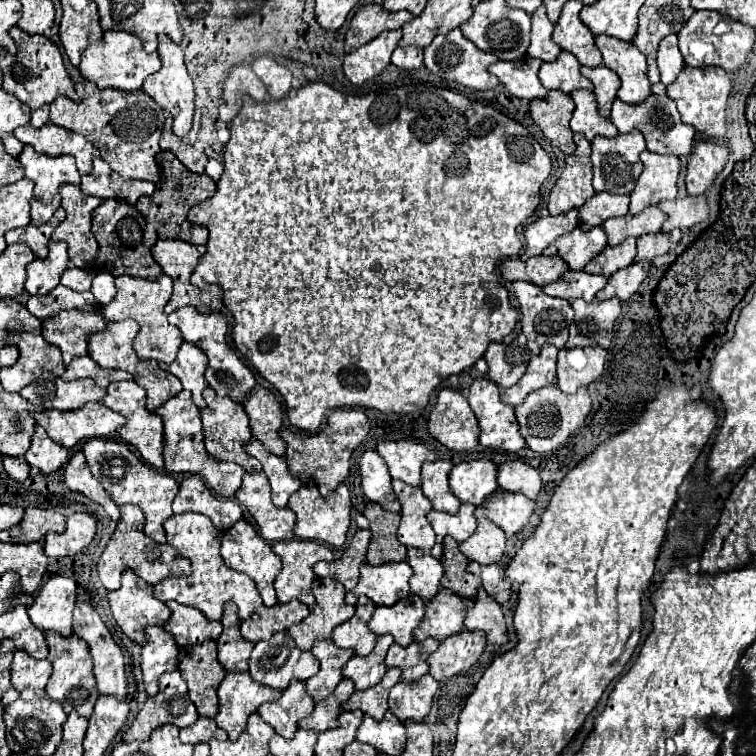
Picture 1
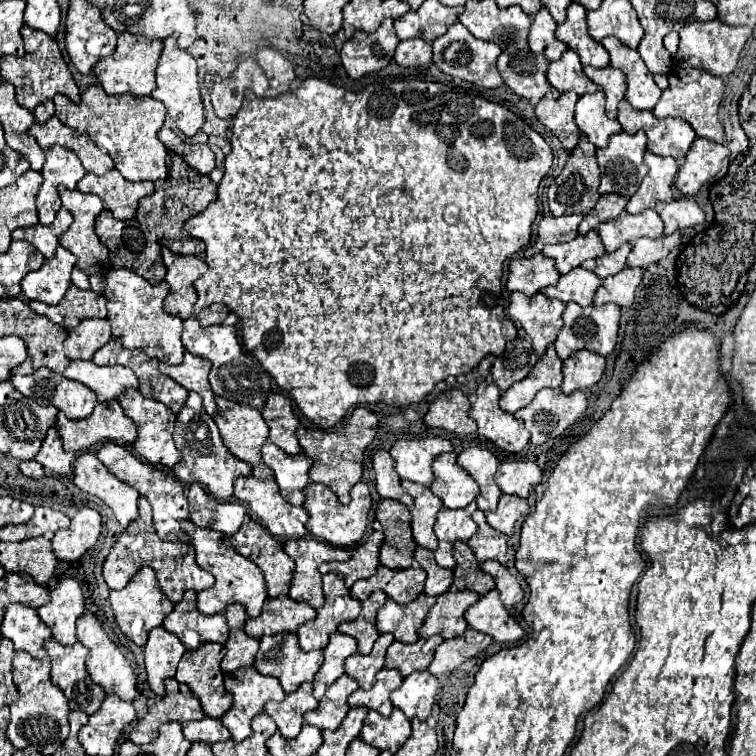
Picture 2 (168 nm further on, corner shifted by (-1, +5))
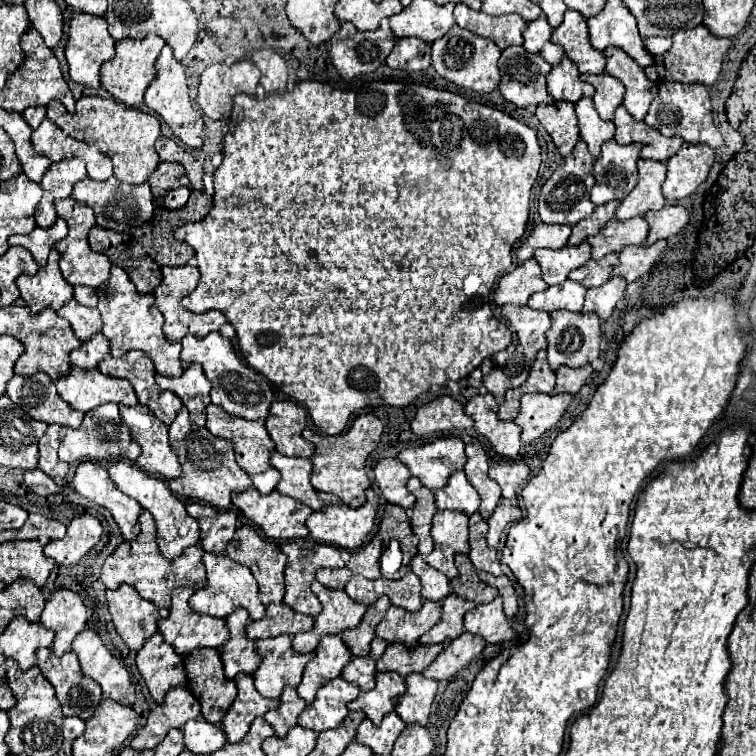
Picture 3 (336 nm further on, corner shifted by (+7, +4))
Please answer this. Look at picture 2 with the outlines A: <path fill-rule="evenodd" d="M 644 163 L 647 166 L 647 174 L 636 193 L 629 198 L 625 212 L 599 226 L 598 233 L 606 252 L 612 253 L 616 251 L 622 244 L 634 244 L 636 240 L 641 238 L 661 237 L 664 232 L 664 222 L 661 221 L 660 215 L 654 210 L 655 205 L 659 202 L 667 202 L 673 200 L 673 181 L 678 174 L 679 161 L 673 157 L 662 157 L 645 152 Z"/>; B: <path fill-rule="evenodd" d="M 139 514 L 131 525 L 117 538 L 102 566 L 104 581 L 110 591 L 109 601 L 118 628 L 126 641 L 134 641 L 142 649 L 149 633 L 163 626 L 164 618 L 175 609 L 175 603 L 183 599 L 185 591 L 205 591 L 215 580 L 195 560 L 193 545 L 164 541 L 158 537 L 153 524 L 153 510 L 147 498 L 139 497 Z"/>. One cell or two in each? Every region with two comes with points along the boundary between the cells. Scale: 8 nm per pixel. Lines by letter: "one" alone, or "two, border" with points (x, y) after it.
A: two, border (653, 209), (647, 208), (635, 214), (625, 212)
B: two, border (111, 590), (122, 588), (141, 567), (149, 566), (152, 569), (157, 586), (174, 603)

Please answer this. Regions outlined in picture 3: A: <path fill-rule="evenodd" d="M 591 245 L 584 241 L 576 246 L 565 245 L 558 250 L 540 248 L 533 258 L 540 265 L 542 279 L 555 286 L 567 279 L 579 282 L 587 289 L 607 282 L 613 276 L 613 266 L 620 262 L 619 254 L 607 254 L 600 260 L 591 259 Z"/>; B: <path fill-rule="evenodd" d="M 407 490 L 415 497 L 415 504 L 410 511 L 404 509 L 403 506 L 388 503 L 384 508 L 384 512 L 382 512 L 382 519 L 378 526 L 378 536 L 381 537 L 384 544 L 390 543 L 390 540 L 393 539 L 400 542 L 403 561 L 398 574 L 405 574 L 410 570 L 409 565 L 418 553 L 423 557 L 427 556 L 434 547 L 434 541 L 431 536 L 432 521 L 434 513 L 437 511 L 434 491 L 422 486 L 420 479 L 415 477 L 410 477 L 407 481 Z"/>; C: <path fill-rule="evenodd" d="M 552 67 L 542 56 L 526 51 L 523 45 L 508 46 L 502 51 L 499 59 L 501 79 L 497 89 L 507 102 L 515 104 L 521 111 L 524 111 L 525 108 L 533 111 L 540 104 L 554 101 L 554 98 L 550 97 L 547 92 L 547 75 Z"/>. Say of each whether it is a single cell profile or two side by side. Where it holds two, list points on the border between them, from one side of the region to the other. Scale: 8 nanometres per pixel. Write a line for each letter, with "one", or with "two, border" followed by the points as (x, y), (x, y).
A: two, border (591, 259), (574, 268), (567, 275), (568, 278)
B: two, border (409, 511), (408, 521), (411, 532), (417, 539), (416, 550), (418, 552)
C: one

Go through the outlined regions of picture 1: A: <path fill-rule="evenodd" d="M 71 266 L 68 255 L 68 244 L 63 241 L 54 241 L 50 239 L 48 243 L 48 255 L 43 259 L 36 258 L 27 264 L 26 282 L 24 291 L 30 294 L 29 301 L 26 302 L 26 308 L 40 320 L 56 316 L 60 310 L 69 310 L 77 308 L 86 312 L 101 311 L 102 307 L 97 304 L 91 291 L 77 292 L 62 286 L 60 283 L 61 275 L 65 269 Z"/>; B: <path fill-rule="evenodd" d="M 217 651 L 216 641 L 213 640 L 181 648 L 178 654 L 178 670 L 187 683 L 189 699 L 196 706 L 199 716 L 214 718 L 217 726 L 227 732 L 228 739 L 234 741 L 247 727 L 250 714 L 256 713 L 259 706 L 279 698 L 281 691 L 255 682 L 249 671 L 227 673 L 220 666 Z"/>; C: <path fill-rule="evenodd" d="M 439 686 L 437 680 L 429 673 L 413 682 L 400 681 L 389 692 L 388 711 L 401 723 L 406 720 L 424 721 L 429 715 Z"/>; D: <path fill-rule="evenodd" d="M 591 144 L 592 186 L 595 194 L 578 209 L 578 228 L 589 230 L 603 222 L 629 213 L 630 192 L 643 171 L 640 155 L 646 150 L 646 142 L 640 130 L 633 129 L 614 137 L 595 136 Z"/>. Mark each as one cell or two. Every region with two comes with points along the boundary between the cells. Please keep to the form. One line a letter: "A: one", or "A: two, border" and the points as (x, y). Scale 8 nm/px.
A: two, border (59, 283), (45, 294), (30, 295)
B: two, border (227, 673), (216, 690), (217, 712), (214, 717)
C: one
D: two, border (595, 193), (598, 191), (608, 191), (615, 194), (629, 195)

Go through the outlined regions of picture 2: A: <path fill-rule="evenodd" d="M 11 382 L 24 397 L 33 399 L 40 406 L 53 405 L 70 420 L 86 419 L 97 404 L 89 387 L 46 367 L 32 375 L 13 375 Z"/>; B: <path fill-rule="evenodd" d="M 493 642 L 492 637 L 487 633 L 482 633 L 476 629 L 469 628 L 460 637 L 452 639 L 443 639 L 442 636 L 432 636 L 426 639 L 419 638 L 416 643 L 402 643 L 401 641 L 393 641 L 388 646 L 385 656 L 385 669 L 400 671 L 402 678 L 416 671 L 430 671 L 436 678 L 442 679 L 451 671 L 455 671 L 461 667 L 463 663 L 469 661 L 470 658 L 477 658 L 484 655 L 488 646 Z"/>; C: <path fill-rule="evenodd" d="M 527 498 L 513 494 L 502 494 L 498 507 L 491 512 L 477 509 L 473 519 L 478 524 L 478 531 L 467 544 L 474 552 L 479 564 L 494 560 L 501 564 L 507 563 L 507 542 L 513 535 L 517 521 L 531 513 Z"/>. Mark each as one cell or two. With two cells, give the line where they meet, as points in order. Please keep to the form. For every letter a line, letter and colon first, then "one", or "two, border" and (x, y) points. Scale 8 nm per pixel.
A: one
B: two, border (445, 640), (435, 649), (427, 670)
C: two, border (485, 512), (487, 522), (507, 538)

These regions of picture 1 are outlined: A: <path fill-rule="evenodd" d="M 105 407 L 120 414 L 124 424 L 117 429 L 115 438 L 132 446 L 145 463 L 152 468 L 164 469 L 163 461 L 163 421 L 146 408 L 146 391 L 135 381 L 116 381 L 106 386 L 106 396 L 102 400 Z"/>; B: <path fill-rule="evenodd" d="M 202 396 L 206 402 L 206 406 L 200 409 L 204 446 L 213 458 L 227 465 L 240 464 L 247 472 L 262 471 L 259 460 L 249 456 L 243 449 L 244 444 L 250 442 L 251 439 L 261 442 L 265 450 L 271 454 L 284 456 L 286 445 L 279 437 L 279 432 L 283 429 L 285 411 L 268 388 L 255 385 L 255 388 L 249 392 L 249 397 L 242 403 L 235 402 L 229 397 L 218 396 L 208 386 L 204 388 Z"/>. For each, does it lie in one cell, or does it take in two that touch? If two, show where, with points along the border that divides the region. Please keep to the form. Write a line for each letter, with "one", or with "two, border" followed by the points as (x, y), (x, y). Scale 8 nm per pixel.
A: one
B: two, border (242, 403), (241, 405), (248, 417), (248, 427), (252, 438)

